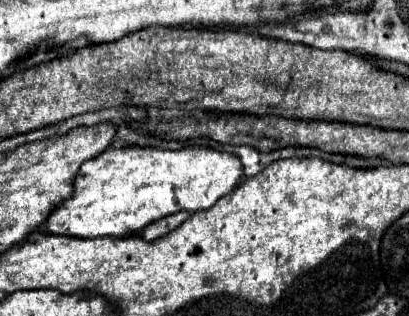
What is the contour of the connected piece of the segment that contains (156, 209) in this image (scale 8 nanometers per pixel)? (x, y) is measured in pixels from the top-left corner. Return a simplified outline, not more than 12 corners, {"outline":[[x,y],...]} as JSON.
{"outline":[[109,146],[41,224],[131,236],[211,208],[241,160],[203,146]]}

